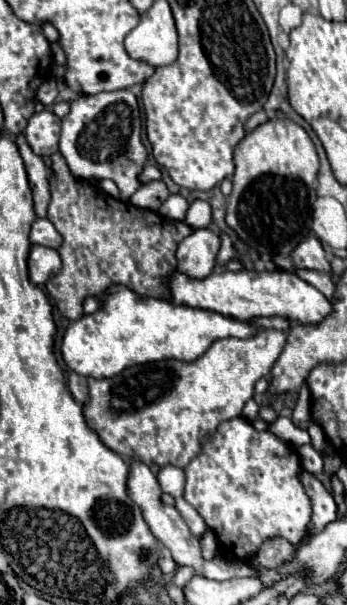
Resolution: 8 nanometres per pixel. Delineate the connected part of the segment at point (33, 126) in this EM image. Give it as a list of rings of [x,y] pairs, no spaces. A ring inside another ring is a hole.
[[[52,110],[34,112],[24,128],[24,138],[38,156],[52,156],[58,150],[60,118]]]

